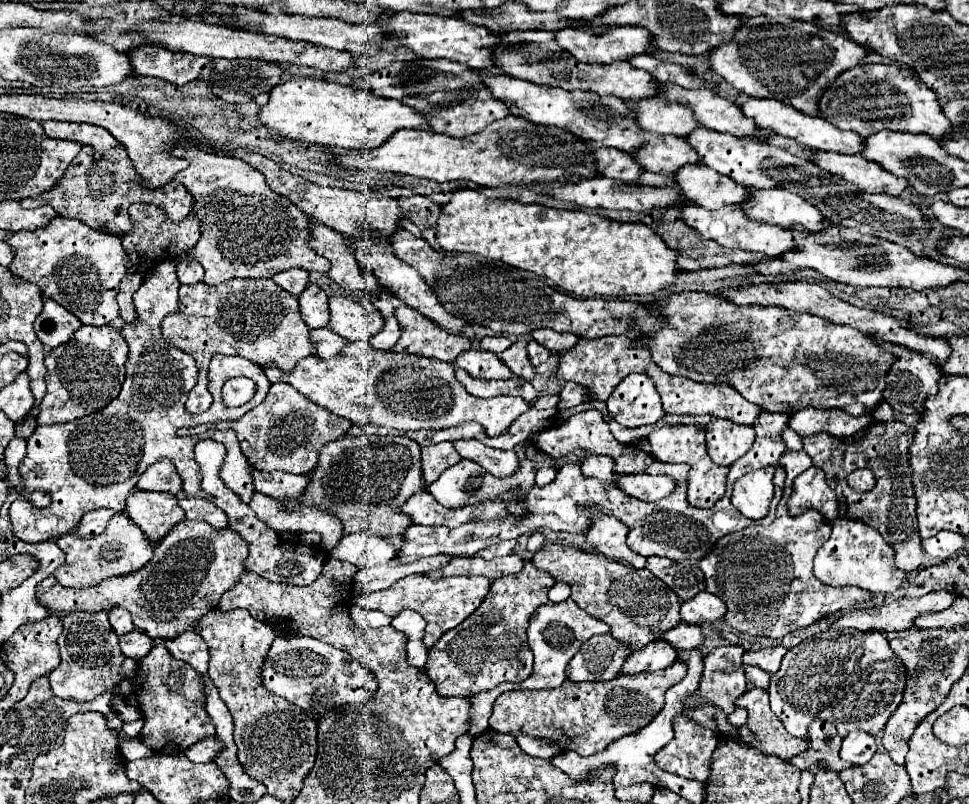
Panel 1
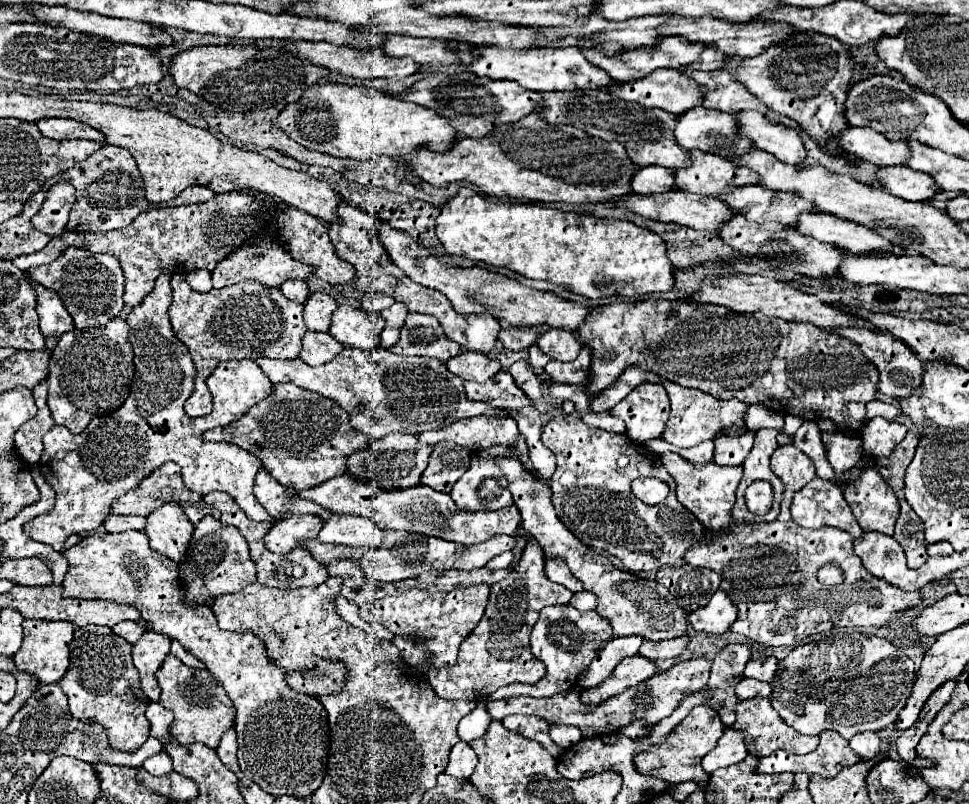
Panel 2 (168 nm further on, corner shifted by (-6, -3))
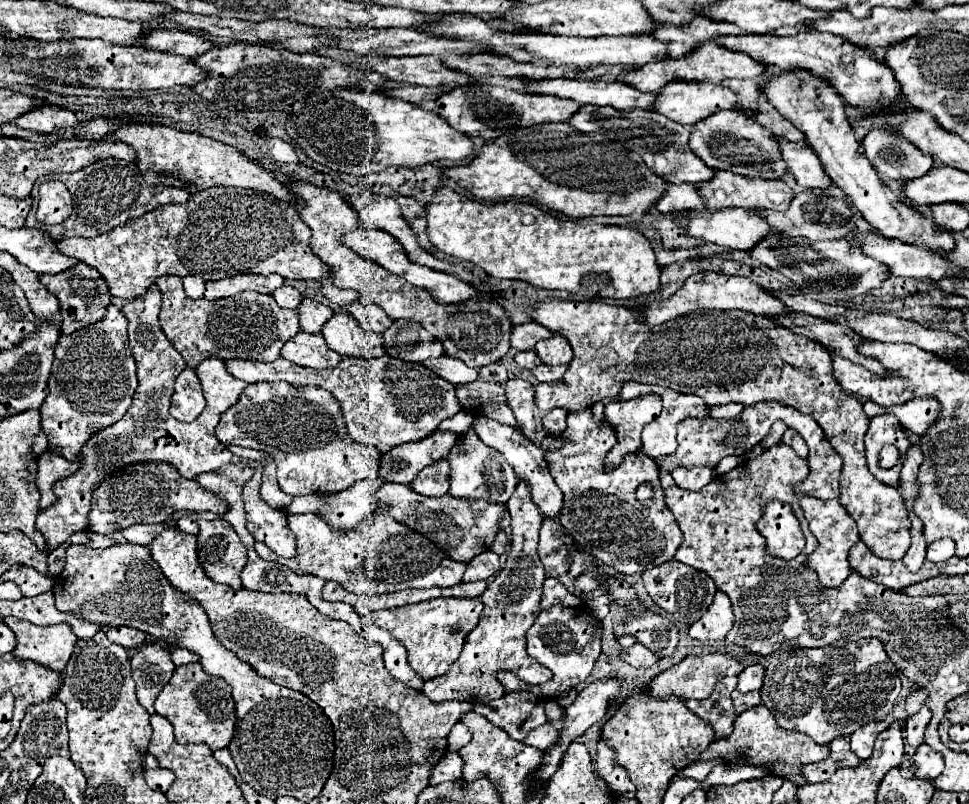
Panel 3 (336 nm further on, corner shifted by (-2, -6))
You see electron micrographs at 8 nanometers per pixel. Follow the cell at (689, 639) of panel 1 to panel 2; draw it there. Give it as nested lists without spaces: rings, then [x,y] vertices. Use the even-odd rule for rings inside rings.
[[[678,637],[678,639],[666,639],[666,641],[642,641],[638,655],[648,657],[652,661],[658,659],[672,659],[678,657],[690,643],[690,637]]]

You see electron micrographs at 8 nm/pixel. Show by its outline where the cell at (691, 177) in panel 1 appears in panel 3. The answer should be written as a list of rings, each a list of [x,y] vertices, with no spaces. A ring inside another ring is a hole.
[[[812,190],[800,192],[794,196],[794,200],[790,200],[790,208],[786,212],[758,212],[758,216],[762,216],[762,220],[766,220],[776,232],[782,232],[784,236],[804,236],[808,240],[838,240],[844,238],[850,230],[854,230],[854,226],[850,224],[850,208],[846,206],[844,200],[832,198],[832,196],[824,196]]]

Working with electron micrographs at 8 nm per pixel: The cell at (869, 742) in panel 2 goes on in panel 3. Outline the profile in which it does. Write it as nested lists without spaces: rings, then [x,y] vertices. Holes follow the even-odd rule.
[[[872,722],[872,724],[866,724],[866,726],[862,726],[860,730],[856,730],[856,732],[850,736],[850,748],[852,748],[852,752],[854,752],[860,760],[870,758],[874,740],[876,740],[876,736],[878,736],[884,728],[888,728],[888,724],[884,724],[884,722]]]

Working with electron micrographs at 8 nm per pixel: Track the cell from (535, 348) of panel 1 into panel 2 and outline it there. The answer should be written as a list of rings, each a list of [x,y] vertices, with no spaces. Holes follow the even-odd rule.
[[[532,345],[532,347],[528,349],[528,355],[530,355],[528,363],[530,363],[534,369],[544,369],[544,365],[550,361],[550,357],[546,357],[546,353],[542,353],[542,351],[538,349],[538,345]]]

